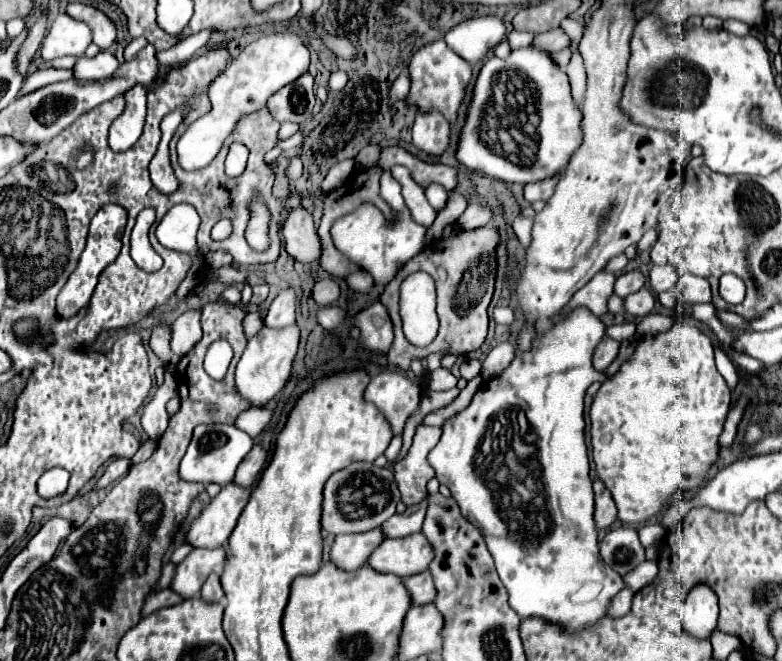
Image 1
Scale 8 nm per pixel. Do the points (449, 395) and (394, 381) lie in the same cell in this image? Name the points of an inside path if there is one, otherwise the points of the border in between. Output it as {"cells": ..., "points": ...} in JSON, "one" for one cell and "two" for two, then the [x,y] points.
{"cells":"two","points":[[401,434],[403,432],[407,419],[412,415],[412,412],[414,412],[414,410],[418,407],[421,397],[423,396],[424,390]]}

